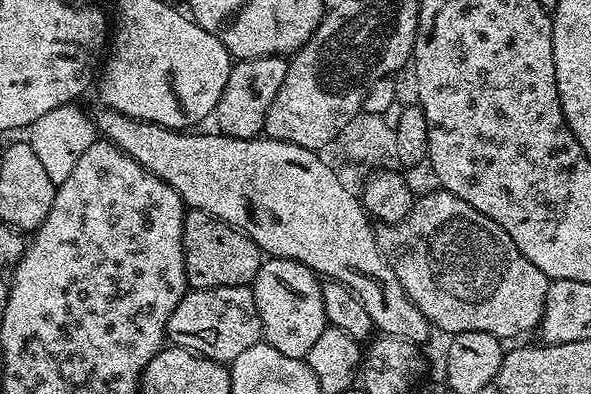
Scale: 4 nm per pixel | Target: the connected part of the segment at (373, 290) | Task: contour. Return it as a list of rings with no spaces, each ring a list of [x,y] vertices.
[[[107,107],[101,110],[100,114],[95,114],[94,120],[103,140],[114,143],[126,151],[126,155],[142,163],[146,171],[174,187],[188,209],[201,209],[242,230],[258,246],[261,254],[297,261],[321,278],[342,283],[356,294],[362,307],[366,307],[366,315],[370,315],[373,326],[383,336],[401,337],[415,343],[423,343],[427,339],[430,326],[426,315],[410,303],[410,295],[406,295],[402,283],[398,283],[398,275],[394,275],[386,263],[376,242],[373,218],[364,208],[361,198],[357,194],[355,197],[344,186],[343,179],[320,158],[319,152],[298,147],[289,141],[275,141],[267,135],[242,139],[225,137],[219,131],[177,131],[137,121]]]

